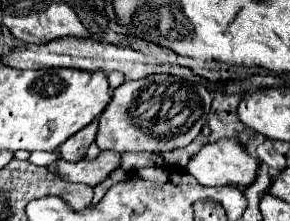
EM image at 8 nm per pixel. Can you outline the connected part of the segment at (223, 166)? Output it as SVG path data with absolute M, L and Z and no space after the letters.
M234 139L206 143L186 165L186 171L202 185L236 185L240 189L254 181L256 169L258 159L248 155Z

